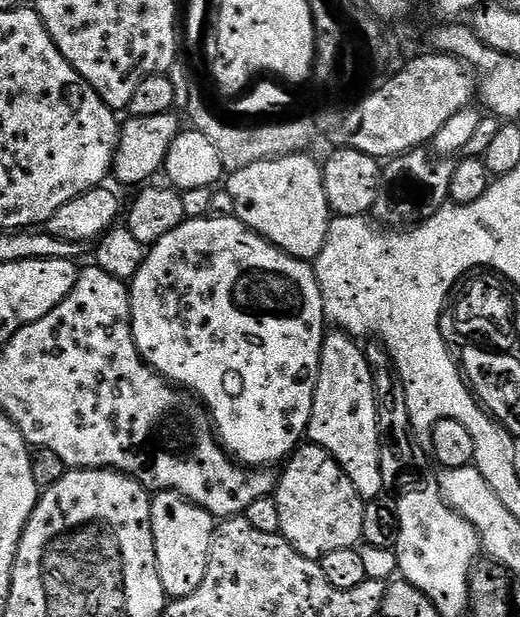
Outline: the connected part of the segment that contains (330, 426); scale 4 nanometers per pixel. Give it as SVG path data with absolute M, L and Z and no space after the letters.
M340 328L326 333L321 345L321 363L307 438L312 445L323 447L337 461L339 468L347 472L347 480L355 484L355 492L359 492L361 498L382 497L386 487L381 471L381 437L377 431L373 373L358 339Z

